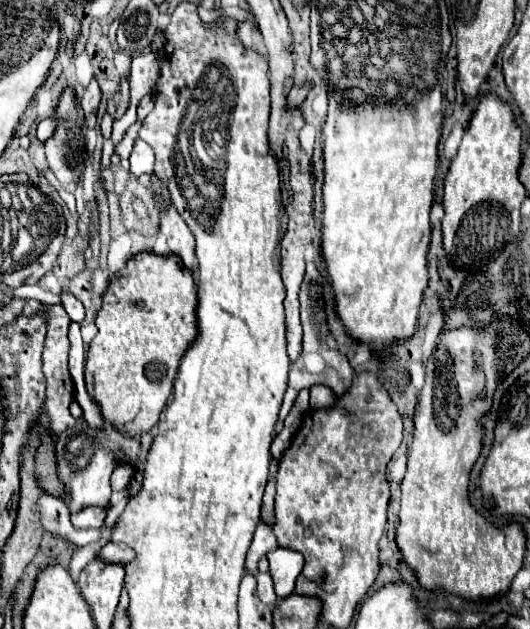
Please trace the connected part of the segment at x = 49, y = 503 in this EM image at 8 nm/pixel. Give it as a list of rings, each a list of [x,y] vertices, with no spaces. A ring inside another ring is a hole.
[[[44,494],[40,498],[40,520],[42,520],[44,530],[54,532],[54,534],[62,534],[80,546],[86,546],[88,542],[92,542],[100,536],[100,530],[74,528],[70,522],[70,510],[64,504],[64,500],[58,496]]]

